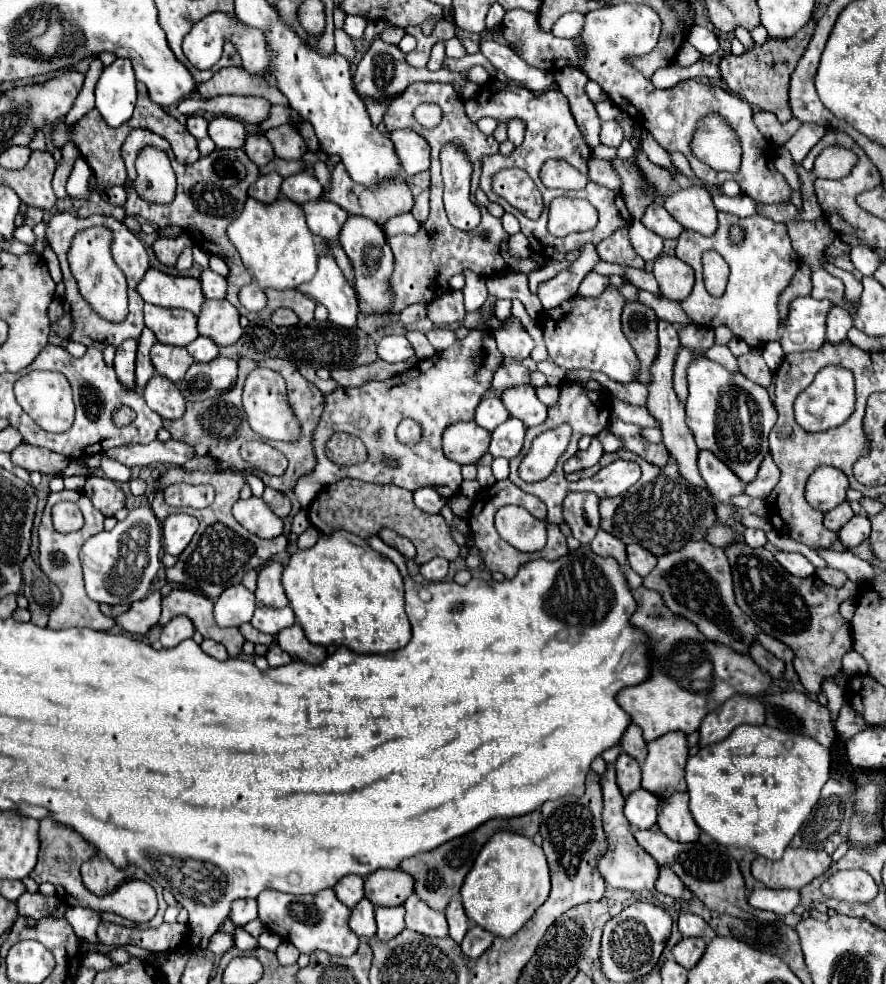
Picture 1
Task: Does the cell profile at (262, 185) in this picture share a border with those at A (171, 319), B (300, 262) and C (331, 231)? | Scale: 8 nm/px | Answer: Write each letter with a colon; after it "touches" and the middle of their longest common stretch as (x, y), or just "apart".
A: apart
B: touches (263, 201)
C: apart

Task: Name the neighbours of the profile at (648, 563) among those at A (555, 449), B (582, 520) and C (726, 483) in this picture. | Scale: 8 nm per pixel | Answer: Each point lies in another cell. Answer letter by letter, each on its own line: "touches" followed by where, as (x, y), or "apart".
A: apart
B: apart
C: apart

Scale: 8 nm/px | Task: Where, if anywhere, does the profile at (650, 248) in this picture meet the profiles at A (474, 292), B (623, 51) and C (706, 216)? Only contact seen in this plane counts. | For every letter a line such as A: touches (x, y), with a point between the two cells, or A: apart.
A: apart
B: apart
C: apart

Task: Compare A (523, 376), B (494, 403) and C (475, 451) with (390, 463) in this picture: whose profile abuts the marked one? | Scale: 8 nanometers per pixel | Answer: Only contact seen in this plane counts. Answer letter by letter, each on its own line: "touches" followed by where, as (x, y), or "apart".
A: touches (493, 373)
B: touches (476, 408)
C: touches (441, 441)

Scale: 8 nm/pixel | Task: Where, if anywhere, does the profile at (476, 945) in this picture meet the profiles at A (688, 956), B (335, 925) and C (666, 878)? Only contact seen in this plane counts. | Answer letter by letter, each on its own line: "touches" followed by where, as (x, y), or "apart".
A: apart
B: apart
C: apart

